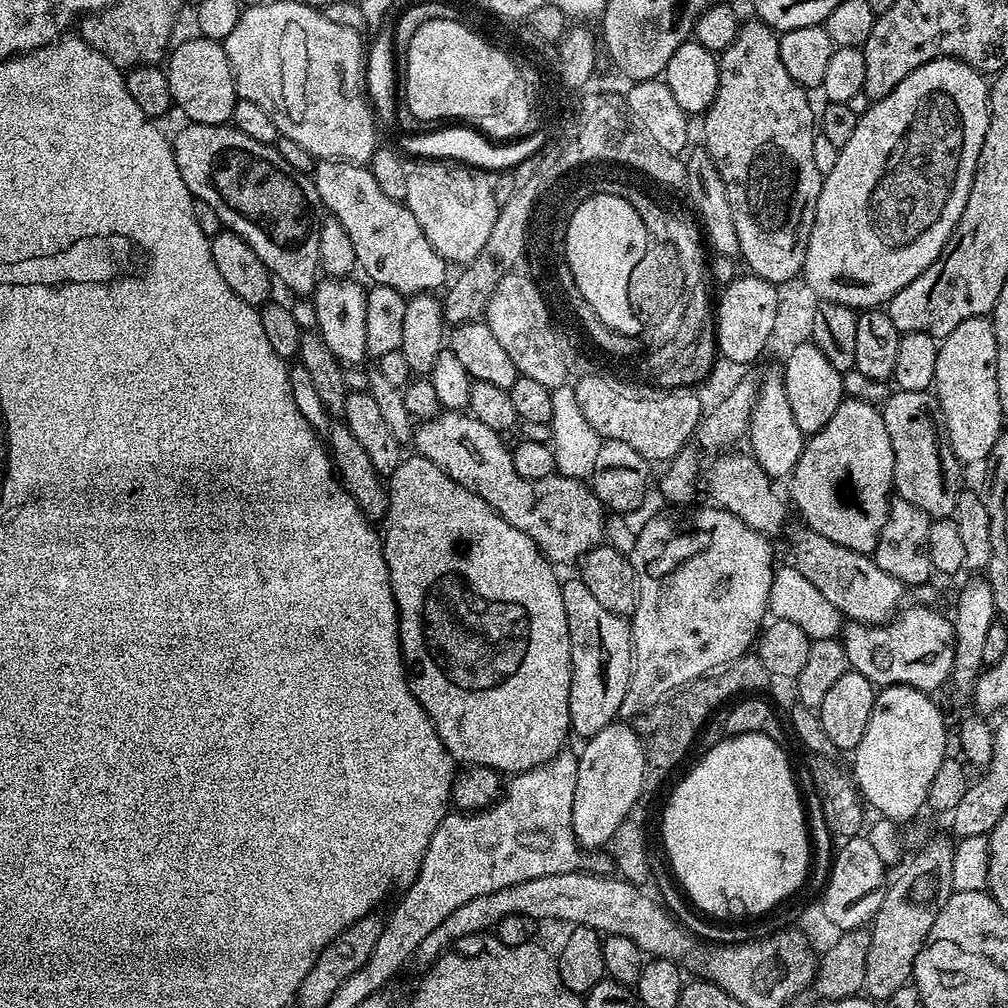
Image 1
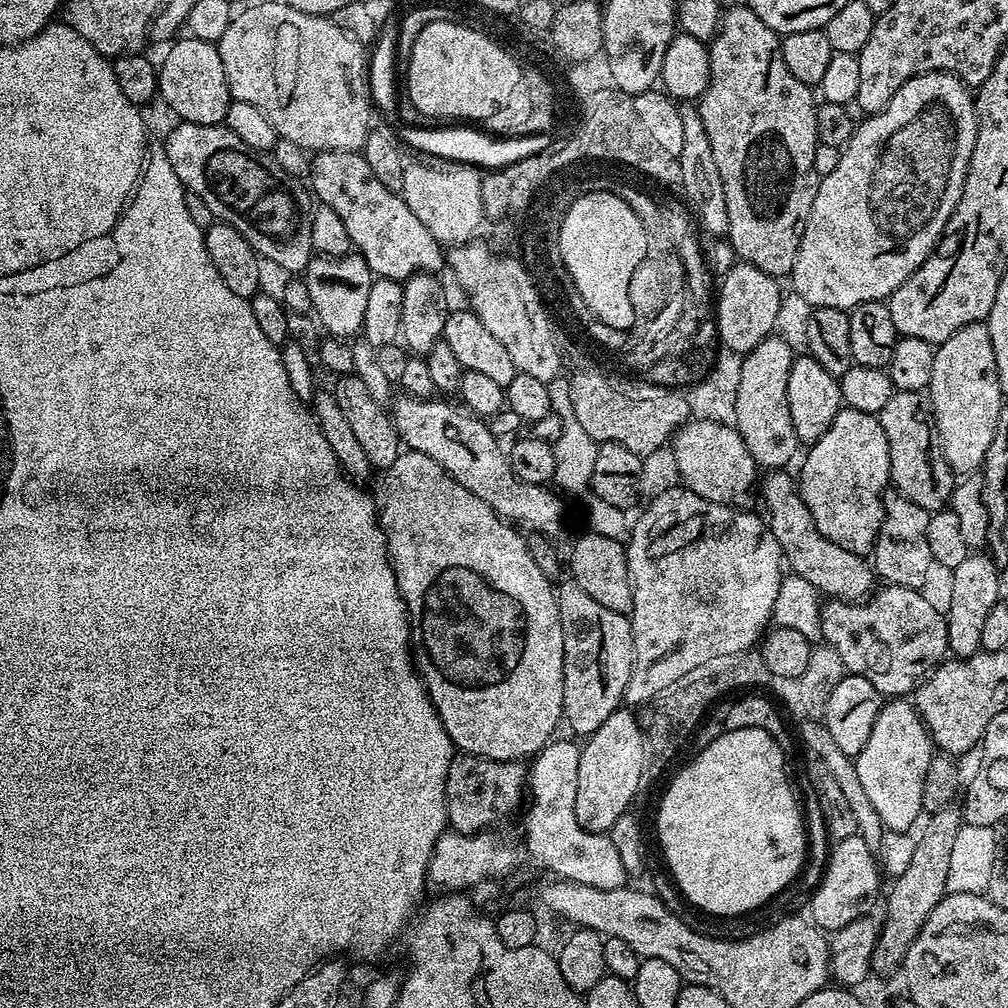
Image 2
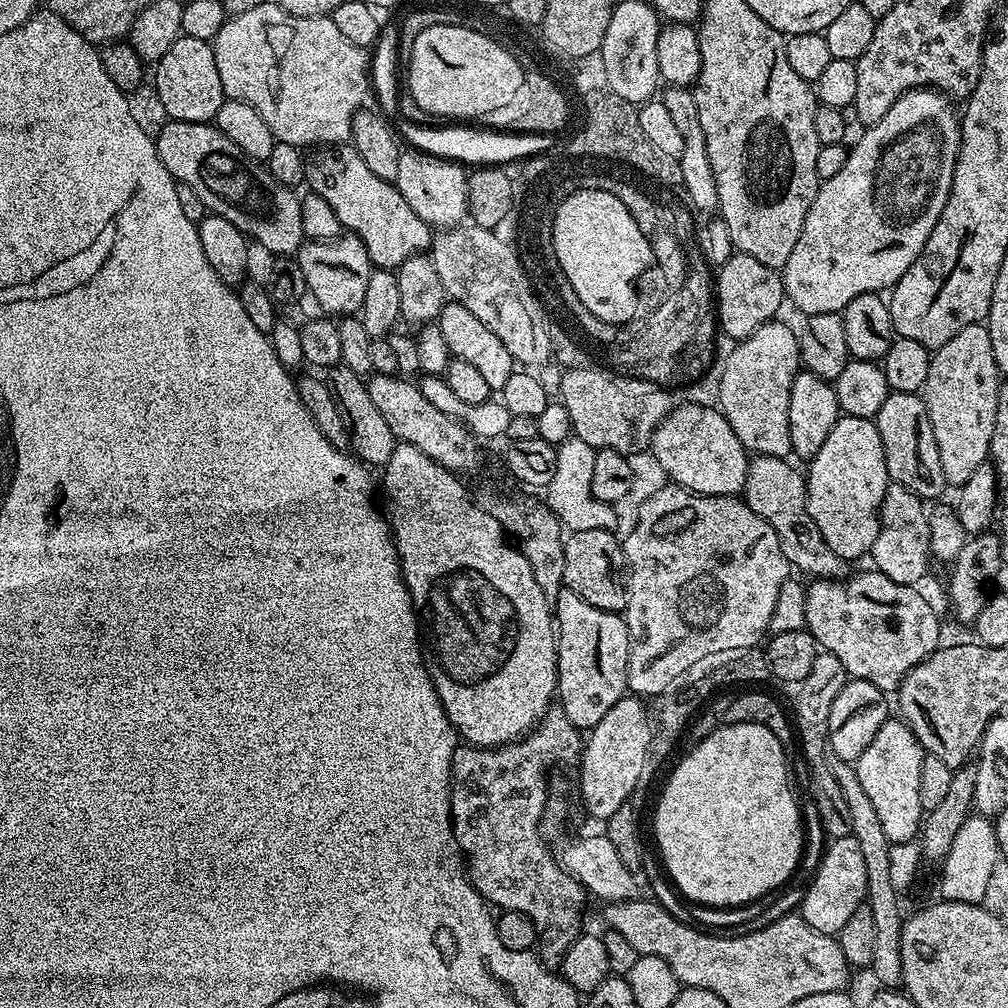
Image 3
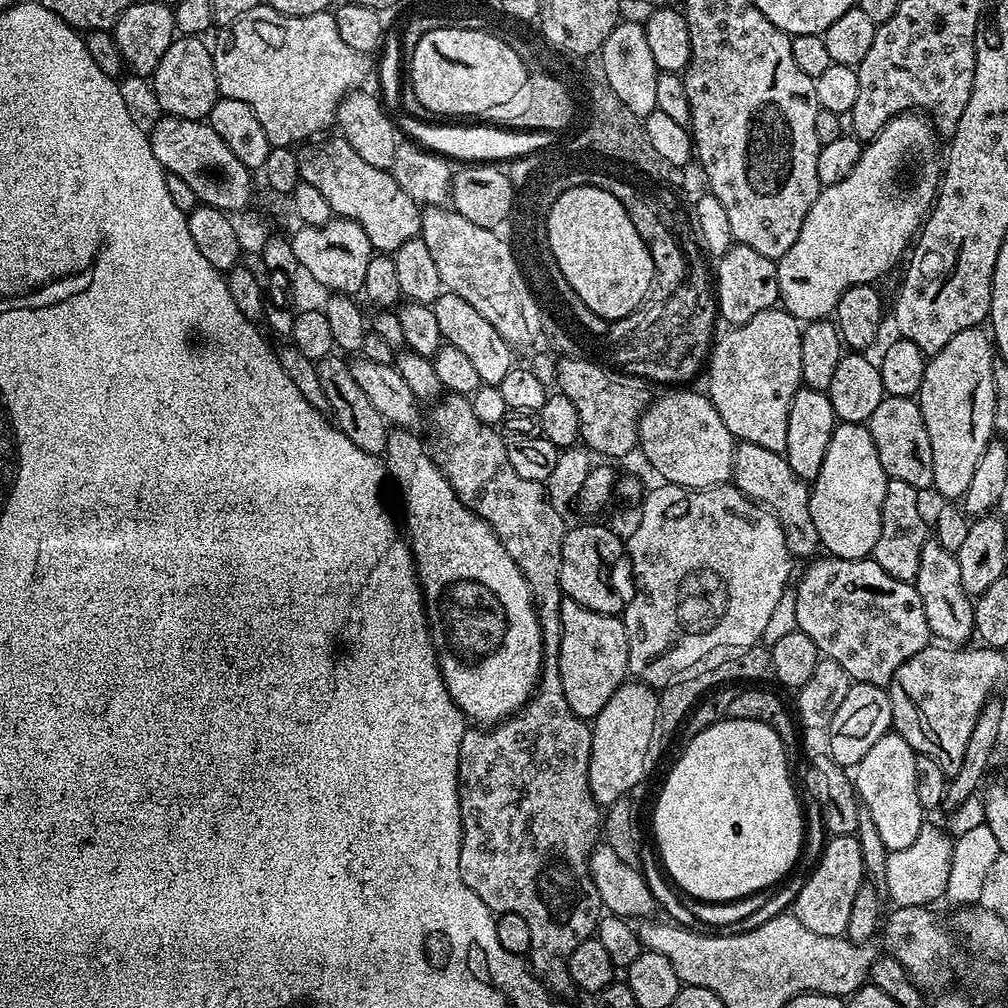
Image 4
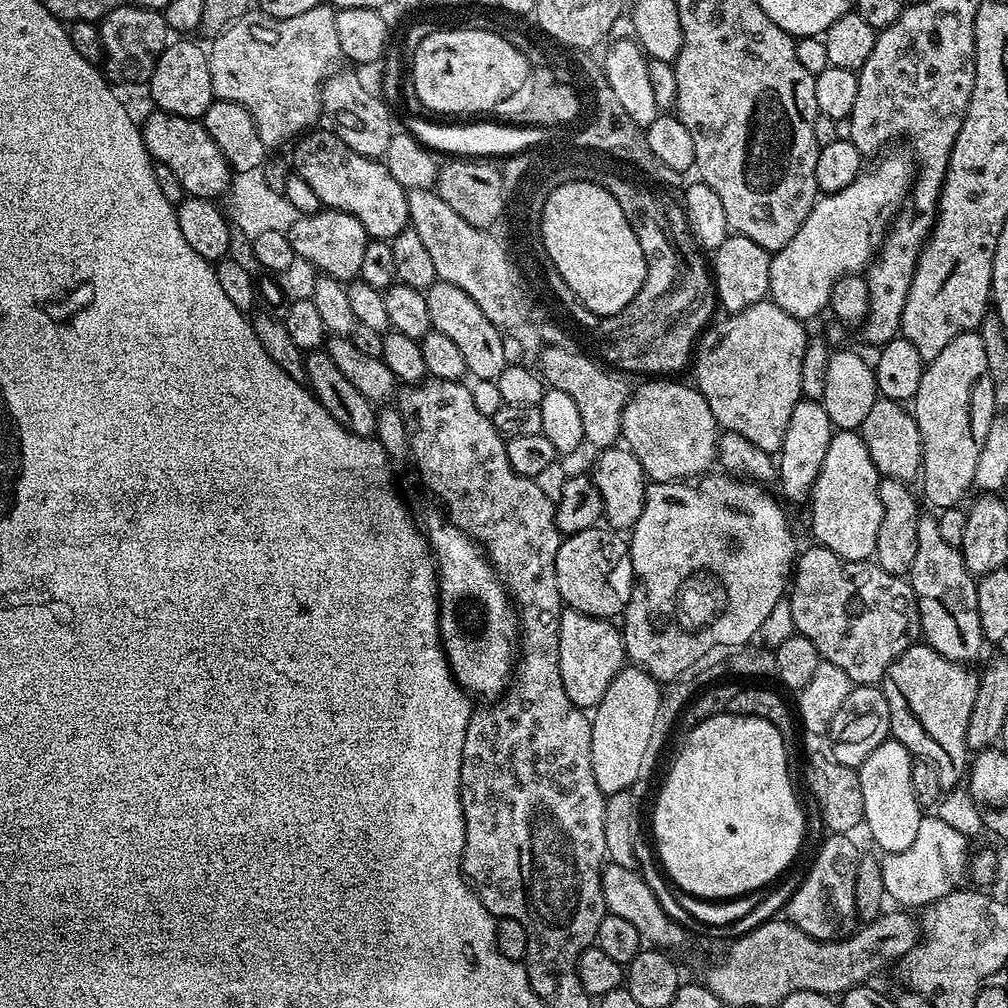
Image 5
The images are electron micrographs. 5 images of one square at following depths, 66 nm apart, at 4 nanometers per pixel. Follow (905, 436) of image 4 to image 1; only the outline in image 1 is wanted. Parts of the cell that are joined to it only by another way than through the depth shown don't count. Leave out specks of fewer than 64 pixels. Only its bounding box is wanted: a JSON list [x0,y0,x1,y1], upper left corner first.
[882,390,962,518]

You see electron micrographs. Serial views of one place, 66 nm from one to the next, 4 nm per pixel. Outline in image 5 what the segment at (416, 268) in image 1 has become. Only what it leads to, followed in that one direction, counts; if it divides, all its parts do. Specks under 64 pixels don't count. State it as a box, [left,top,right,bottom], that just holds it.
[290,130,409,242]

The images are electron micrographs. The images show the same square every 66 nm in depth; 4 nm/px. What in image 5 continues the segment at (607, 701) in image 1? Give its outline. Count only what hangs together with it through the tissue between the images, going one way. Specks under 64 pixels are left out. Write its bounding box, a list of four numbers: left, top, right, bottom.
[558,610,626,710]

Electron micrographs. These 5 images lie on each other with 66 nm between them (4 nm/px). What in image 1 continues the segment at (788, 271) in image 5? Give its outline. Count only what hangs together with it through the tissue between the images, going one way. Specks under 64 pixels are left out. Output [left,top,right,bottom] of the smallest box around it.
[802,56,990,310]

